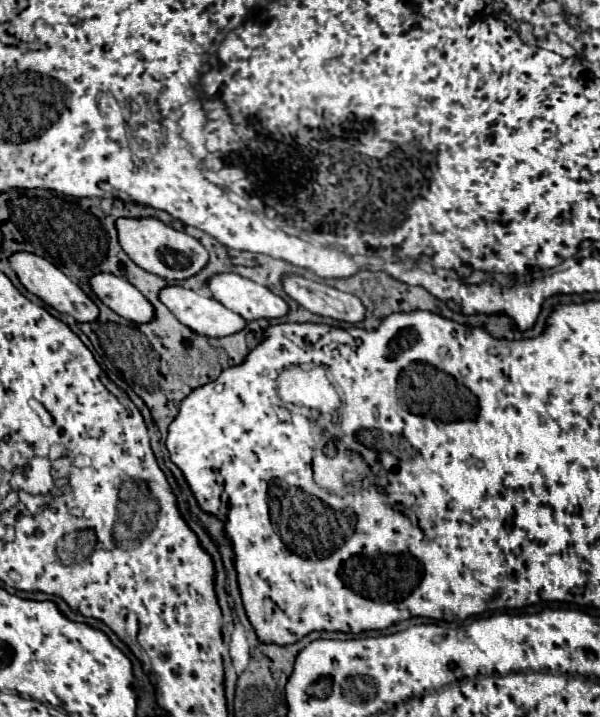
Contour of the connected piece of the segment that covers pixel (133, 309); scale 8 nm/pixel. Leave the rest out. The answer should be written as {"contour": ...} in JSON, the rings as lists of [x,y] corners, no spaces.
{"contour":[[[91,276],[91,288],[103,304],[107,304],[125,320],[147,324],[155,318],[153,304],[133,284],[127,284],[127,280],[119,280],[119,276]]]}

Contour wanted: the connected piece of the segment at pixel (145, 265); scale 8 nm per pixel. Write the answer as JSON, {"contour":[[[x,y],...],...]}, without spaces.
{"contour":[[[123,218],[117,224],[119,228],[119,244],[131,256],[131,260],[141,266],[143,270],[163,278],[163,280],[187,280],[195,274],[199,274],[207,262],[209,252],[203,248],[203,244],[195,238],[191,238],[185,232],[177,232],[171,226],[163,224],[155,218],[143,218],[143,220],[131,220]]]}

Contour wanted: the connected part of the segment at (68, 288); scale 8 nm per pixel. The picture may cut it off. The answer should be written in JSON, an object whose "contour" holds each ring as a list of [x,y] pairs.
{"contour":[[[19,252],[19,254],[13,254],[9,258],[11,262],[11,268],[17,272],[21,284],[35,296],[39,296],[45,304],[53,306],[55,310],[67,314],[67,316],[73,316],[77,322],[95,322],[99,318],[99,308],[97,304],[75,284],[71,282],[59,268],[55,268],[51,262],[43,260],[41,256],[31,256],[27,252]]]}

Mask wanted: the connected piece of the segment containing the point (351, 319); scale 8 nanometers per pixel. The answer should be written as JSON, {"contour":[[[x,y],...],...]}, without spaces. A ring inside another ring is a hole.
{"contour":[[[285,276],[283,286],[293,300],[297,300],[303,308],[313,314],[349,324],[359,324],[365,320],[365,306],[353,294],[301,276]]]}

